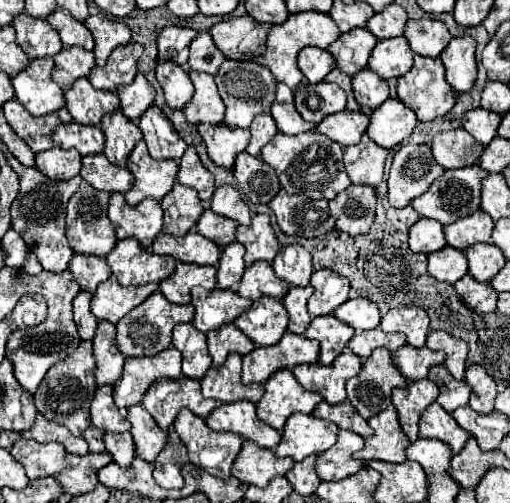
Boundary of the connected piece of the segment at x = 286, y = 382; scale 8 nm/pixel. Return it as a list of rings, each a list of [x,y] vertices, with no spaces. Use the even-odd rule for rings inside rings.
[[[290,370],[274,372],[264,384],[266,392],[256,404],[256,412],[260,420],[276,428],[278,432],[284,428],[286,420],[294,412],[312,414],[322,396],[318,392],[310,392],[298,384]]]

